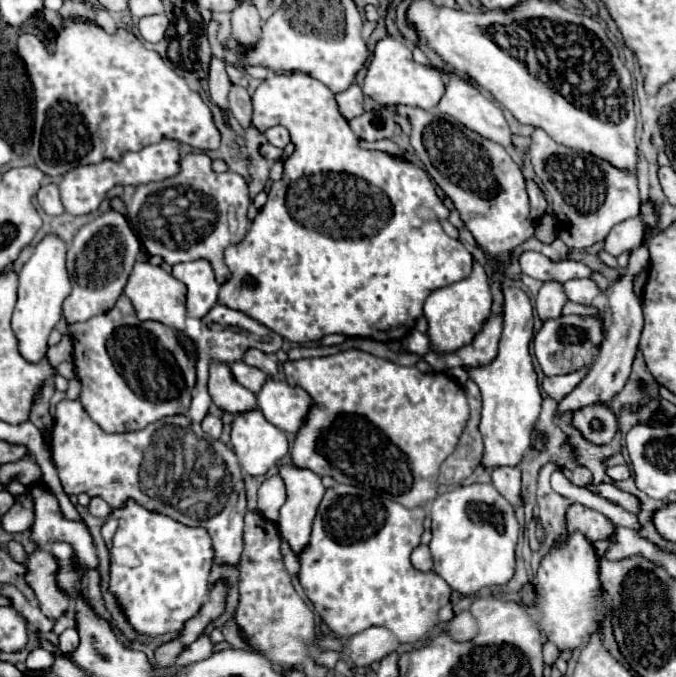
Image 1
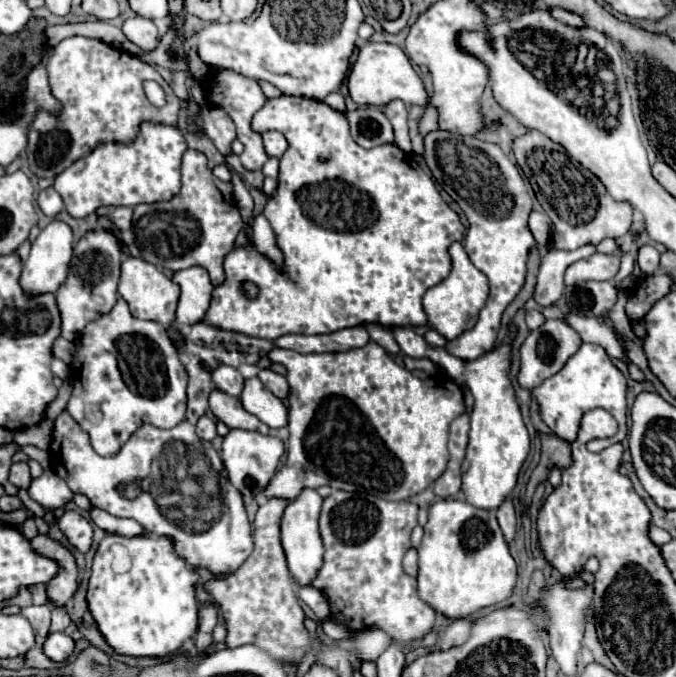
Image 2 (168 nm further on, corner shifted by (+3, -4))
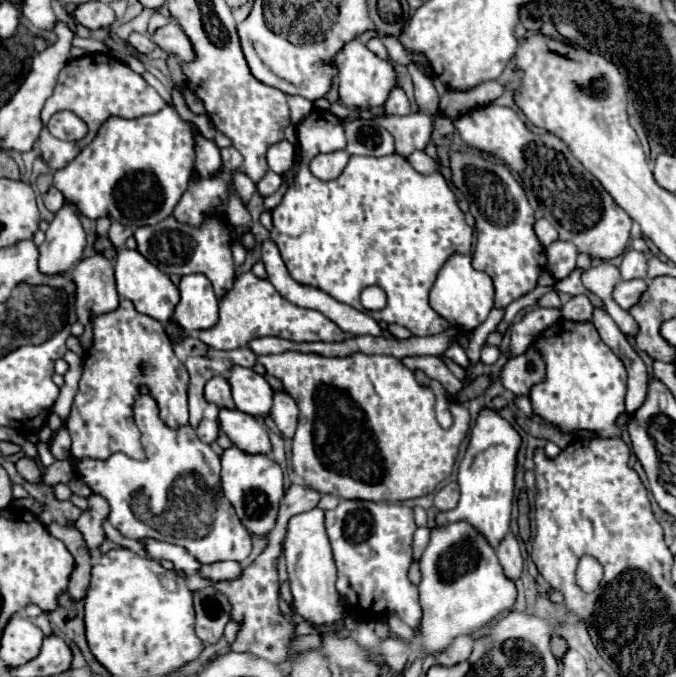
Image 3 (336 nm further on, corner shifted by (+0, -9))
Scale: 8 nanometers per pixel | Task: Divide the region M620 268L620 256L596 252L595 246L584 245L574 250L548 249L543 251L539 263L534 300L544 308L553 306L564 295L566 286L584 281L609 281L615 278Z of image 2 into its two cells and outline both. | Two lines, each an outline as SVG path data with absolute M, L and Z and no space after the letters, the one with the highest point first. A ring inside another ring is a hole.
M584 245L574 250L548 249L539 263L534 300L544 308L553 306L564 295L564 275L569 265L596 253L595 246Z
M596 252L569 265L565 271L564 283L565 286L570 286L584 281L613 280L619 268L620 256Z

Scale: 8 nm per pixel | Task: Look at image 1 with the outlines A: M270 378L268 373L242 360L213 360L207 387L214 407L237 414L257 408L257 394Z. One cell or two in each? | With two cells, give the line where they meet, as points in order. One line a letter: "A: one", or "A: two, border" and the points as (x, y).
A: two, border (230, 361), (229, 368), (231, 374), (256, 394)

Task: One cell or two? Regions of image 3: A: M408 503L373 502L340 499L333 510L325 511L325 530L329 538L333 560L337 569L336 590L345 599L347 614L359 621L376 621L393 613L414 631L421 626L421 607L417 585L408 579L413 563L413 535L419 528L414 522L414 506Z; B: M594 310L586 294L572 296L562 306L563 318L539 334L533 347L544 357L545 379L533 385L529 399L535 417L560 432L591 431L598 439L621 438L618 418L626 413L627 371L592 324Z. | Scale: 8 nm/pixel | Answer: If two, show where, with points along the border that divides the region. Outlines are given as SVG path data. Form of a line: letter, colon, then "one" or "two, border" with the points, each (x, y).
A: one
B: two, border (563, 318), (572, 321), (589, 321), (591, 323)

